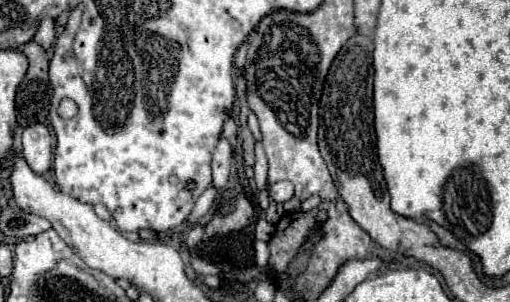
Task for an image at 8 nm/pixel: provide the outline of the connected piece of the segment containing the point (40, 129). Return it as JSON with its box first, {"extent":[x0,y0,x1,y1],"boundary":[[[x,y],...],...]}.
{"extent":[23,124,53,174],"boundary":[[[33,124],[23,130],[23,156],[33,172],[45,174],[51,170],[53,138],[45,124]]]}

